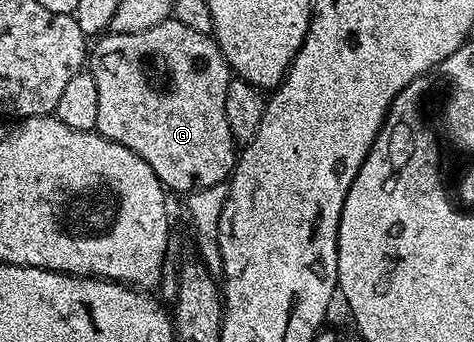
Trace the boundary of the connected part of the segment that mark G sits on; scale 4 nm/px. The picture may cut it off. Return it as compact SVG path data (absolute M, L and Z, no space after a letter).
M170 17L165 22L155 25L155 29L143 29L139 33L123 33L122 35L105 33L94 43L97 44L94 47L92 44L91 54L87 59L87 67L88 70L93 72L95 85L99 88L99 117L95 128L98 135L107 137L111 141L131 149L140 159L147 161L147 165L151 165L151 169L157 180L161 182L162 187L170 192L190 193L207 186L219 185L220 182L226 181L232 176L233 169L237 166L239 151L233 141L231 125L227 125L227 85L231 78L231 72L228 61L223 57L217 41L212 35L195 33L195 29L178 23L176 19Z

